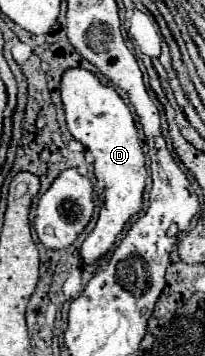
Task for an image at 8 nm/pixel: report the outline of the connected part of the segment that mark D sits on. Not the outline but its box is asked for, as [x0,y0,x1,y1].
[60,68,146,264]

